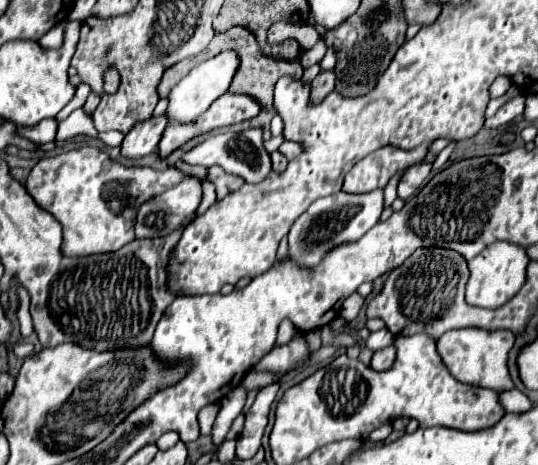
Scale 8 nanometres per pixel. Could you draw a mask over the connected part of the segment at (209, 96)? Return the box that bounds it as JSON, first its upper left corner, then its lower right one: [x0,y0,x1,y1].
[166,51,240,123]

